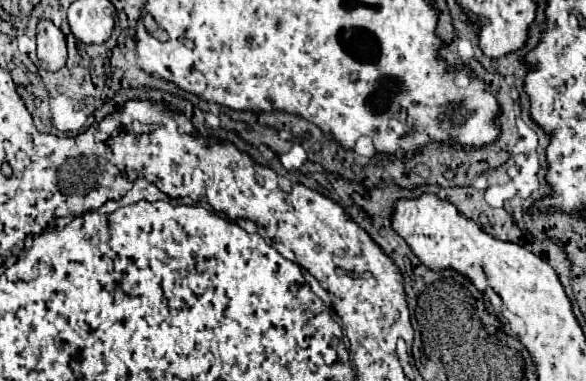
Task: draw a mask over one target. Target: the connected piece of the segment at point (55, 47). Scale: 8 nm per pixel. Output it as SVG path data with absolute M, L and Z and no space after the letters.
M46 19L38 23L38 61L46 71L58 71L66 63L66 37Z

